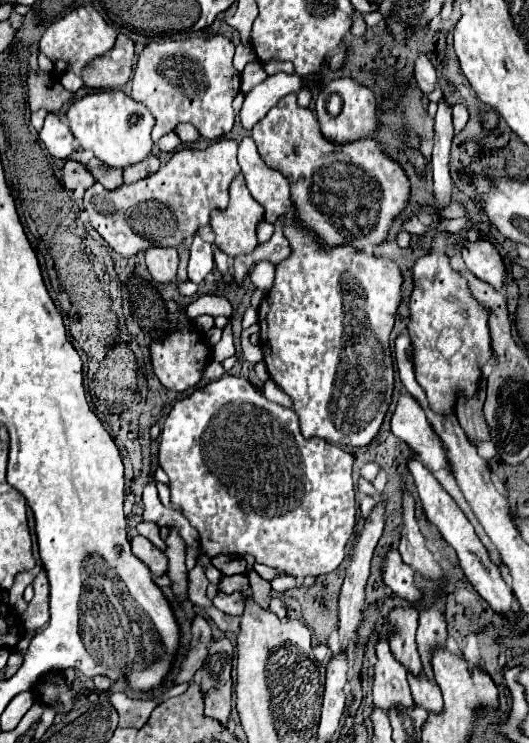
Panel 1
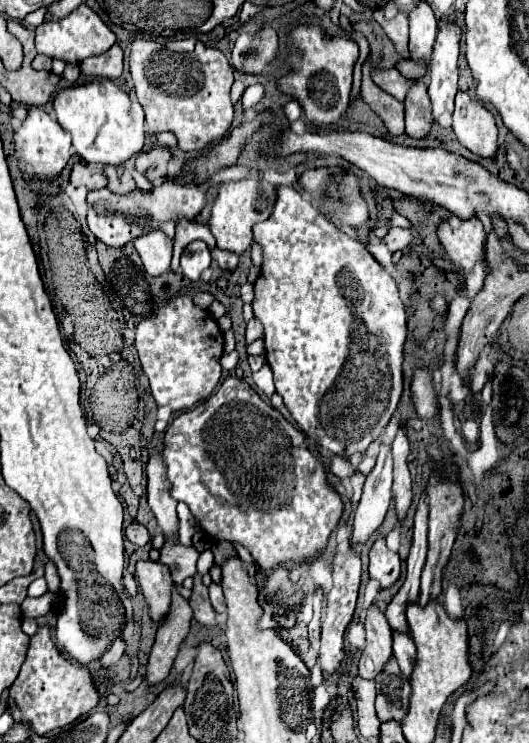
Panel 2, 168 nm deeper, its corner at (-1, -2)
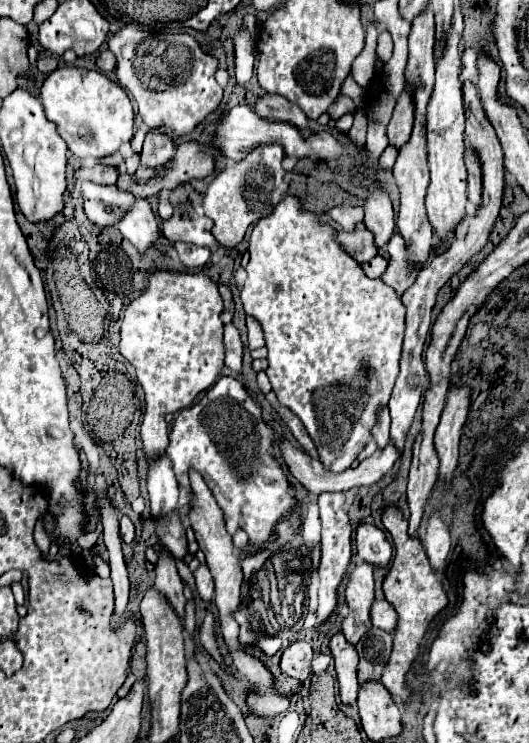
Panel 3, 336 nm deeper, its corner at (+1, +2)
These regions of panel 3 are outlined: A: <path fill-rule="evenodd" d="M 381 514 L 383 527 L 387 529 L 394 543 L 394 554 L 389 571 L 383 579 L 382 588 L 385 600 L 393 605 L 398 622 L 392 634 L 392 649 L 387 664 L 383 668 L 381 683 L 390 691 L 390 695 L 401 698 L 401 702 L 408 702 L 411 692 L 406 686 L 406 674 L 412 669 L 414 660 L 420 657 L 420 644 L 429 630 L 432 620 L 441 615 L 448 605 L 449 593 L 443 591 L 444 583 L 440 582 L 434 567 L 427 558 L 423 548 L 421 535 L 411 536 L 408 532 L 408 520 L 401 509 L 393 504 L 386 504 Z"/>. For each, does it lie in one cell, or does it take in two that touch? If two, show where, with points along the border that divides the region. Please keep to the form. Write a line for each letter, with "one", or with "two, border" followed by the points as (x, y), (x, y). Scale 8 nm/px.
A: one

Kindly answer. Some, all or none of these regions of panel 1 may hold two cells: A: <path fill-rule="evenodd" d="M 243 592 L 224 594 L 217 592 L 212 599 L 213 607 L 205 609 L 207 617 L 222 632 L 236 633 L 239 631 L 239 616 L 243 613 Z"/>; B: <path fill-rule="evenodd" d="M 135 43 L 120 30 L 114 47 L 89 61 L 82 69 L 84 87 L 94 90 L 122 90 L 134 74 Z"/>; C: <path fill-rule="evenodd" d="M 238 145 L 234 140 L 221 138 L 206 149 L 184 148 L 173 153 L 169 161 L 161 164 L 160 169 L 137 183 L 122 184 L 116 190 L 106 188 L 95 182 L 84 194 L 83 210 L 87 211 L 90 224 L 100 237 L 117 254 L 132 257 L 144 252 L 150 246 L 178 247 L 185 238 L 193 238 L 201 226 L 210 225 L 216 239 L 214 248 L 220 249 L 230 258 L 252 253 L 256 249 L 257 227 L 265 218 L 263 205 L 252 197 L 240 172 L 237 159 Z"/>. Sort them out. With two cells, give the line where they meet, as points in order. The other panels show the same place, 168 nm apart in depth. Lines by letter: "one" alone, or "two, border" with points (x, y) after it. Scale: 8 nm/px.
A: two, border (213, 607), (215, 606), (228, 614), (238, 616)
B: one
C: two, border (240, 174), (229, 183), (227, 204), (222, 209), (216, 208), (209, 215), (209, 223)

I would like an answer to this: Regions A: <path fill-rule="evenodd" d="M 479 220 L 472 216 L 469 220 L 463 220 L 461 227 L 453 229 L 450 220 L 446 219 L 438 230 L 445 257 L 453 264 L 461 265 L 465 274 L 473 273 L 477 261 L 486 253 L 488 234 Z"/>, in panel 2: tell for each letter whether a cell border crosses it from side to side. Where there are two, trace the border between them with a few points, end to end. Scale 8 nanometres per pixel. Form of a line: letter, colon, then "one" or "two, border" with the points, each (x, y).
A: one

